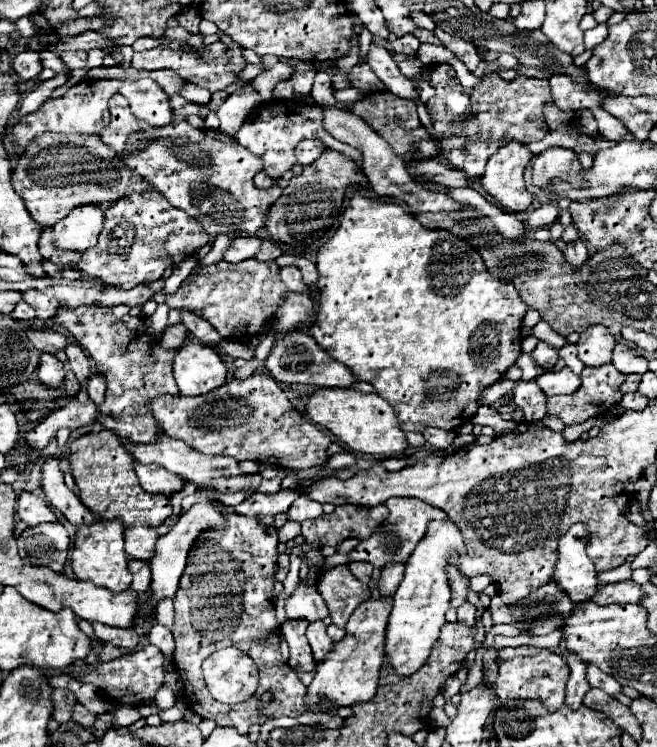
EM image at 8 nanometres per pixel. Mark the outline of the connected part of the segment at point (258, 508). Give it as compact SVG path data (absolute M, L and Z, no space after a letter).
M282 488L276 494L252 494L242 504L230 508L230 512L242 514L242 516L252 516L252 518L276 516L276 514L286 512L290 508L290 504L296 500L296 496L298 496L296 490L288 490L288 488Z

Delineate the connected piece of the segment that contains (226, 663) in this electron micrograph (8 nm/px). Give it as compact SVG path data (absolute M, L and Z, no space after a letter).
M222 648L202 664L210 694L222 704L248 700L258 686L258 670L250 656L236 648Z

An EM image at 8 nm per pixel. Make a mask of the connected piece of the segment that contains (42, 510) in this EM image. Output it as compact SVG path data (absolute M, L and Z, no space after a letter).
M22 492L18 498L18 516L24 520L30 528L44 524L44 522L56 522L56 516L52 508L36 494Z

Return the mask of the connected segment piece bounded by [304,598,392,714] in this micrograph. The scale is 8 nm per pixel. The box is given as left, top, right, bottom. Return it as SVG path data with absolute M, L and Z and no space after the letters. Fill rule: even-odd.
M370 598L360 608L354 610L354 614L346 624L346 636L340 642L334 642L330 654L316 666L316 676L308 686L308 694L304 698L304 704L308 706L310 712L328 714L340 706L368 702L376 694L378 676L384 660L384 636L390 606L392 606L390 598L378 598L378 600ZM322 700L328 700L330 708L324 708Z

